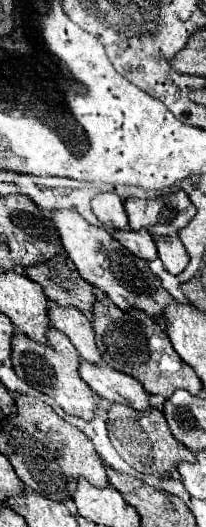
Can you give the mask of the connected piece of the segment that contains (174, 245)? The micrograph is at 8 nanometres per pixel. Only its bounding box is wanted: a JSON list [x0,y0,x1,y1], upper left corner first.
[154,235,188,275]

